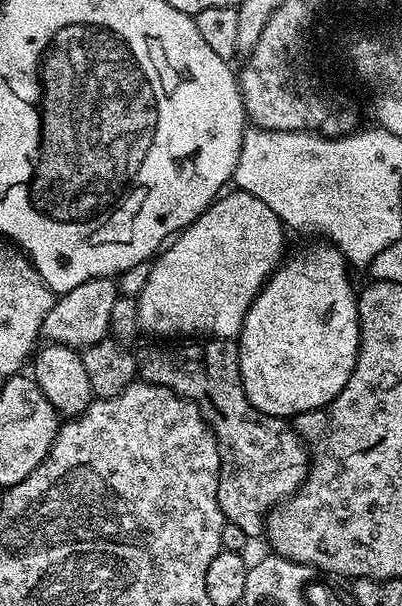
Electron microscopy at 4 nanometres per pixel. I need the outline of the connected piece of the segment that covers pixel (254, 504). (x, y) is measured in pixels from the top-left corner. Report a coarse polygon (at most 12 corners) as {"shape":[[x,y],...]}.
{"shape":[[235,340],[151,342],[138,375],[219,443],[217,502],[250,538],[309,449],[245,394]]}

